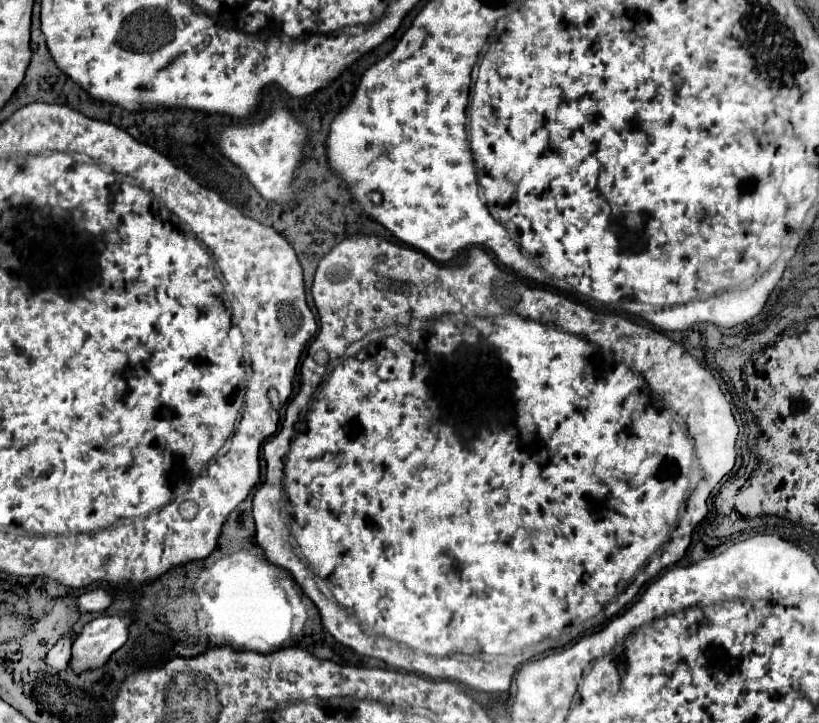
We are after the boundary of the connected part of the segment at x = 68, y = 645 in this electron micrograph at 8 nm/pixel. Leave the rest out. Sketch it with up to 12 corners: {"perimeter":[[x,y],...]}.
{"perimeter":[[64,634],[48,652],[48,672],[68,666],[74,636]]}

